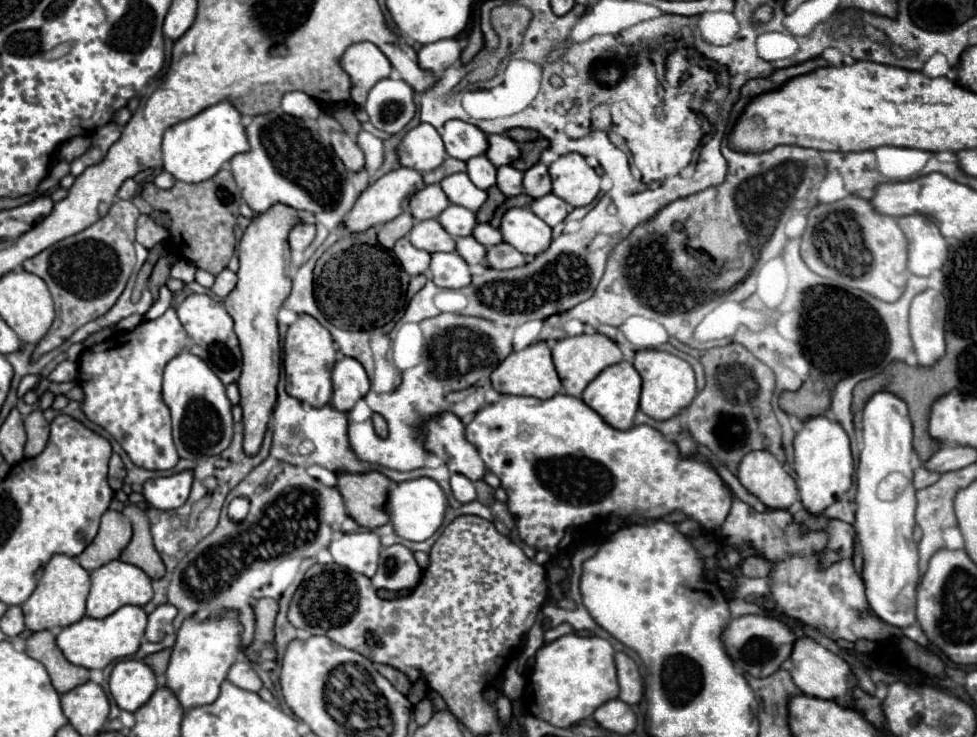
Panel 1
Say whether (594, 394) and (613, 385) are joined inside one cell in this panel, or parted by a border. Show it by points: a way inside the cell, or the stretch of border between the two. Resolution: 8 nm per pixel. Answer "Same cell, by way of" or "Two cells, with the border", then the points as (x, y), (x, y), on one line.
Same cell, by way of (604, 393)

